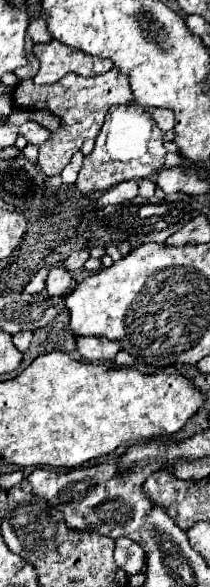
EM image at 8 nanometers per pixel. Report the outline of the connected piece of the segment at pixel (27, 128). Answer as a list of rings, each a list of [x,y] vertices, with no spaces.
[[[28,120],[28,122],[24,122],[22,126],[18,126],[18,134],[22,134],[30,144],[40,146],[40,144],[44,144],[46,138],[50,136],[50,130],[48,130],[46,126],[40,126],[40,124]]]

